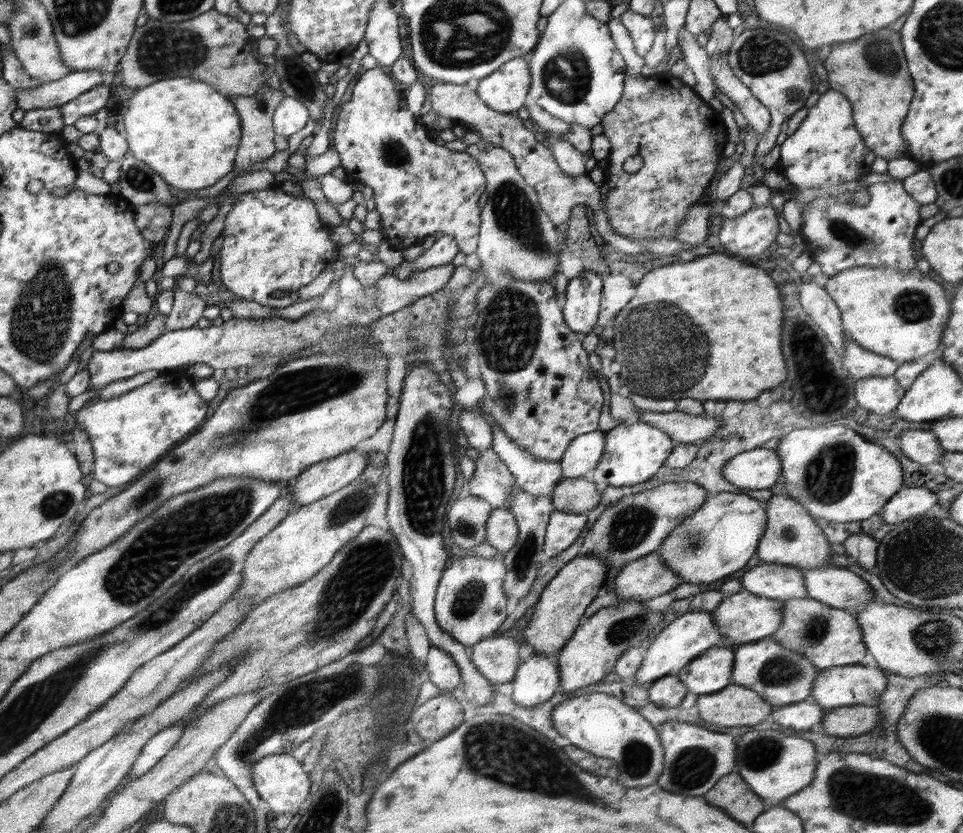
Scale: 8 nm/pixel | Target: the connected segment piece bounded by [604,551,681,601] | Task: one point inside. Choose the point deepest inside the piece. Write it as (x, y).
(649, 577)

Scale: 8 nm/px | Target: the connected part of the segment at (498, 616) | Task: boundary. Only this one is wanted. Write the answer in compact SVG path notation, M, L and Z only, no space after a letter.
M500 552L492 559L482 558L480 556L472 556L460 558L450 563L450 568L446 568L441 576L441 582L438 587L436 596L436 619L438 626L448 634L452 635L454 640L462 643L464 646L475 646L481 640L487 637L498 634L502 623L508 618L506 614L507 596L504 589L505 576L508 574L508 569L505 567L505 554Z

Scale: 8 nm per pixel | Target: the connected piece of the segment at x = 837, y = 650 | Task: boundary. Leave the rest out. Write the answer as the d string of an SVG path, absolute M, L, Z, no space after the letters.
M809 596L790 598L784 602L783 624L771 638L787 649L808 657L819 669L860 664L866 656L867 646L856 613L832 608Z

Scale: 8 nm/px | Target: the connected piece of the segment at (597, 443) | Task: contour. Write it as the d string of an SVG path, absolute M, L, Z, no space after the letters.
M600 429L577 436L559 461L563 478L580 478L592 472L603 455L605 442L605 432Z

